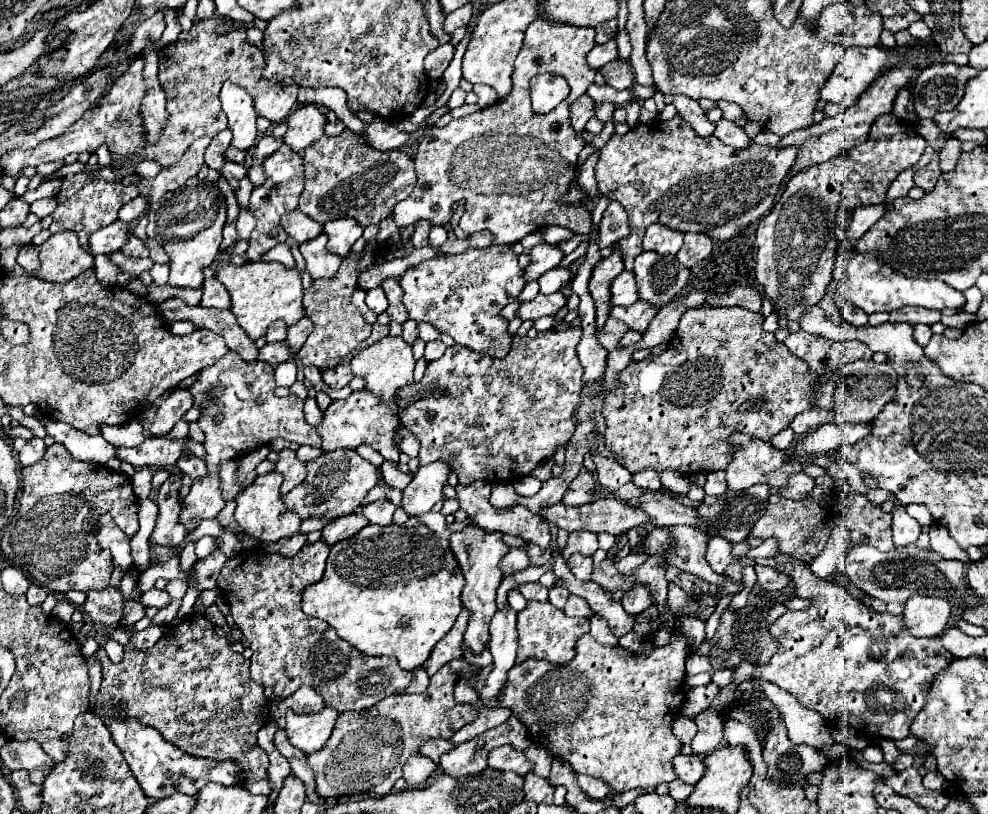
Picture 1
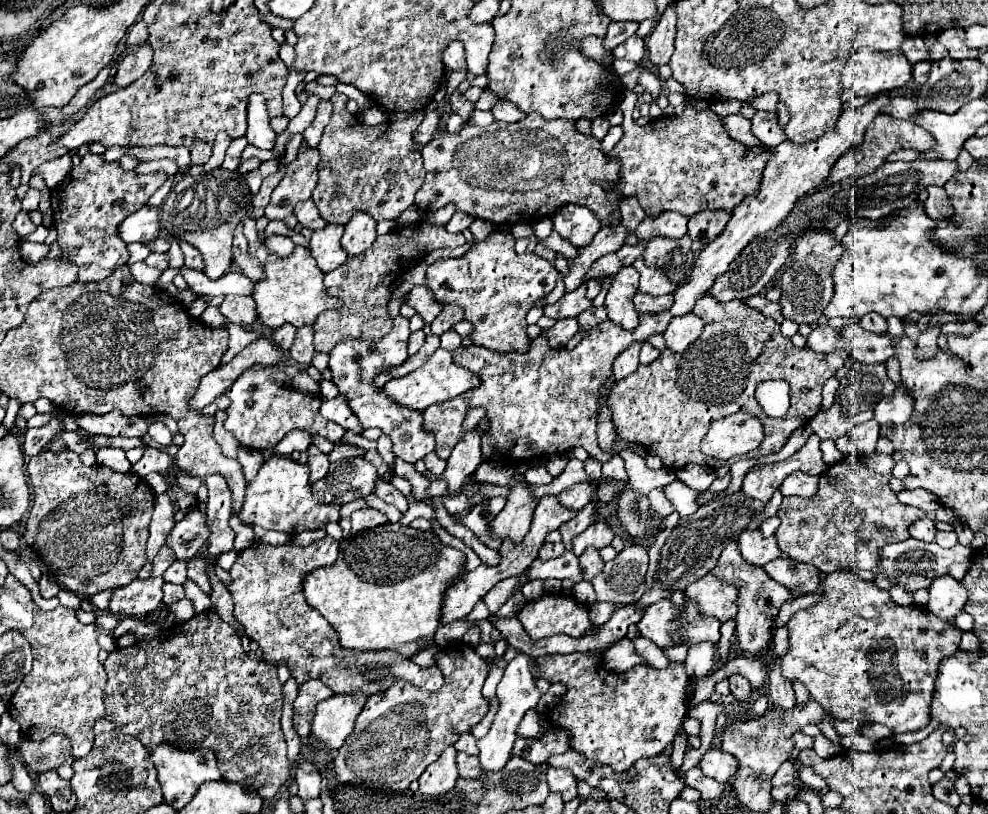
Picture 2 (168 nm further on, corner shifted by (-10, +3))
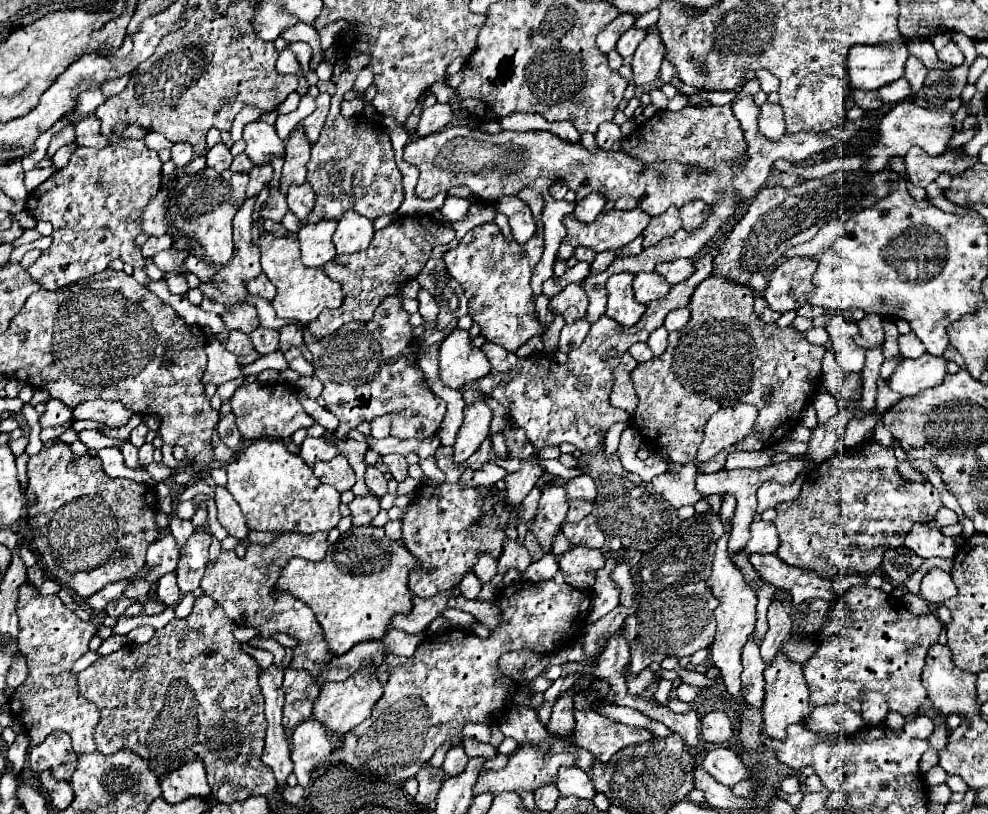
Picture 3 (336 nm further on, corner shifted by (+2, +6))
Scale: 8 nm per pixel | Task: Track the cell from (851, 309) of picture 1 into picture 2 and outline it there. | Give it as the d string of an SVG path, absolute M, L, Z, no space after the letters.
M875 312L865 314L859 322L861 322L861 326L863 326L865 330L875 332L875 334L881 334L881 332L887 330L887 322L885 322L885 318L883 318L881 314L875 314Z

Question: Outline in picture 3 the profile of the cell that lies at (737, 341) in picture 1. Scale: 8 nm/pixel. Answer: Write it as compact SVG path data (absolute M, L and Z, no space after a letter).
M711 275L703 279L695 287L689 301L689 323L669 335L669 347L661 357L653 357L647 363L639 363L631 373L635 391L639 395L639 407L633 415L633 423L653 451L667 451L675 463L695 461L697 449L703 441L703 427L709 419L709 413L715 413L721 407L729 407L735 403L751 403L757 407L759 415L752 433L741 442L719 451L713 459L699 463L699 473L721 471L725 467L727 455L731 452L759 451L779 443L797 425L797 419L791 417L801 417L803 407L813 399L817 391L817 379L821 375L821 359L825 355L825 347L809 343L805 335L793 325L779 329L777 323L767 325L763 321L757 321L757 315L753 311L753 293L755 291L749 285L733 283L725 277Z

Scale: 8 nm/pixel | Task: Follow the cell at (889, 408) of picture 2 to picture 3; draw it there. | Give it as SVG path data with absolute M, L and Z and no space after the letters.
M923 353L919 359L903 359L889 379L889 387L903 397L915 395L927 387L937 387L943 383L947 375L945 357L933 357L931 353Z

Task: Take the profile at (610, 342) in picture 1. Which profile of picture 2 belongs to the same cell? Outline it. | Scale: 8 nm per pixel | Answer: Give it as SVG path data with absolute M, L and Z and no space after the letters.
M633 342L613 360L613 380L615 382L635 372L635 368L639 366L639 350L641 350L641 342Z

